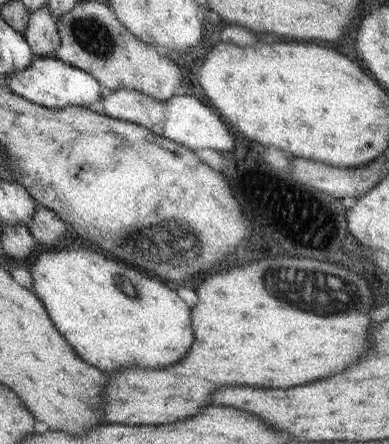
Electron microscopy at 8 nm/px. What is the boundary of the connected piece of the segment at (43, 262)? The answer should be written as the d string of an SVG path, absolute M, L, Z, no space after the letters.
M66 246L62 250L48 248L48 251L36 256L29 269L36 296L46 306L50 320L76 350L76 354L80 354L80 358L84 358L84 362L90 366L96 366L104 372L112 372L124 366L156 368L182 360L182 356L190 350L194 340L190 326L190 306L174 292L181 288L179 284L167 281L164 286L160 280L154 280L148 274L122 262L114 262L94 252L89 246Z

